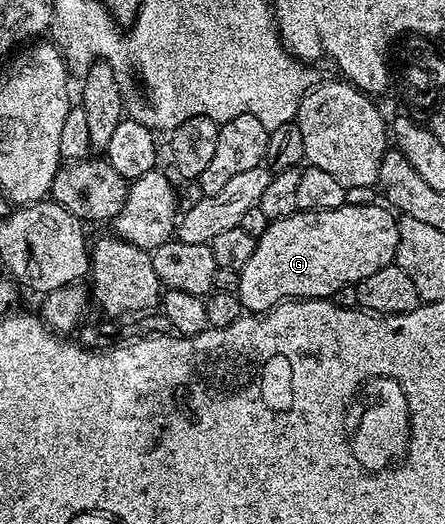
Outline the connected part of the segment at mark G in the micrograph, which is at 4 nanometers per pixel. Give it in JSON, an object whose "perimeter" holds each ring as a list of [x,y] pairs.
{"perimeter":[[[347,202],[336,209],[297,211],[288,218],[272,220],[268,230],[257,237],[252,258],[237,273],[236,295],[247,313],[261,314],[275,308],[284,300],[324,300],[337,297],[341,288],[356,286],[376,270],[384,270],[395,263],[398,255],[398,220],[389,207],[377,208],[374,204]]]}

